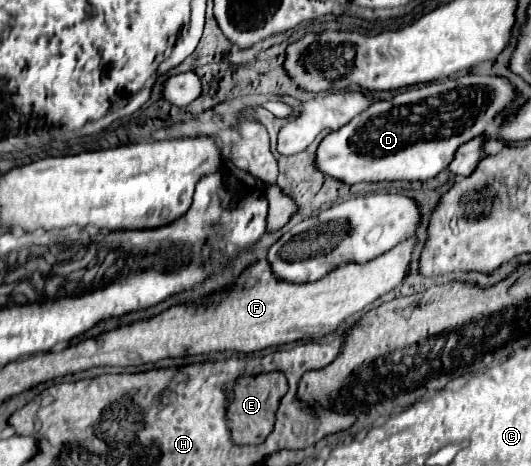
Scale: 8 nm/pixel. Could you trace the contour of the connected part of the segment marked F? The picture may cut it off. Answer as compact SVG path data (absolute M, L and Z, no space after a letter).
M417 238L403 242L401 246L395 246L393 250L389 250L389 254L383 254L381 258L375 258L373 262L367 264L349 264L349 266L341 266L337 270L333 270L331 274L327 274L321 280L315 282L305 282L305 284L295 284L295 282L287 282L281 280L273 274L271 264L263 258L259 262L255 262L251 268L247 268L237 284L231 288L231 292L227 296L221 296L219 302L215 304L207 304L201 308L187 308L187 306L175 306L169 308L157 316L153 316L151 320L145 322L135 322L131 326L121 326L117 330L105 332L101 336L97 336L97 342L85 340L79 342L77 346L61 352L59 356L55 356L57 362L49 362L49 370L45 366L41 366L37 372L33 368L27 370L29 378L55 378L55 376L65 376L65 374L73 374L73 372L81 372L81 370L89 370L93 366L99 364L121 364L121 366L139 366L139 364L147 364L147 362L157 362L163 358L179 358L179 356L187 356L187 354L209 354L209 352L225 352L225 350L233 350L233 352L257 352L257 350L265 350L269 346L281 346L281 344L289 344L289 342L299 342L305 338L321 338L327 336L331 332L335 332L339 328L341 322L345 322L349 316L357 314L359 310L363 310L365 306L373 304L377 298L381 298L383 294L391 292L395 286L403 284L407 274L409 274L409 264L411 264L411 252L417 246Z

